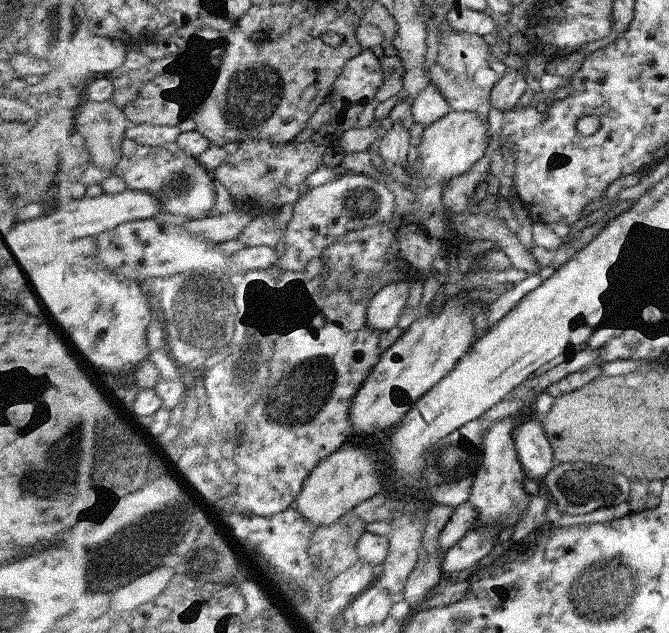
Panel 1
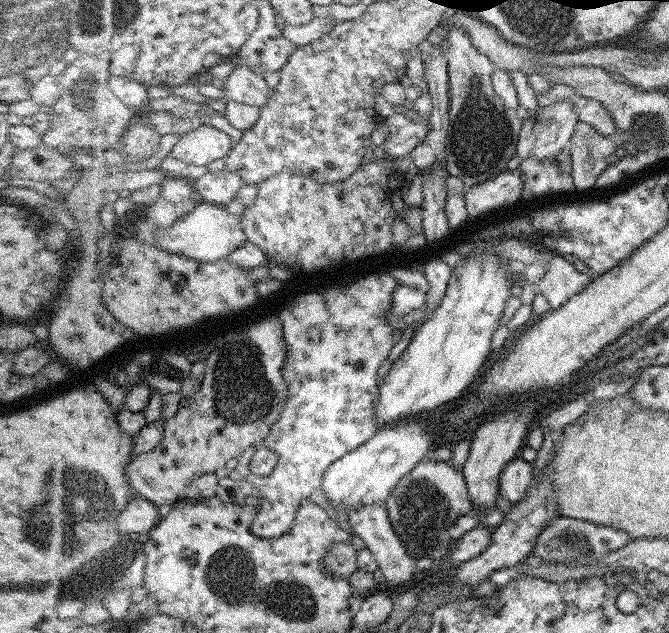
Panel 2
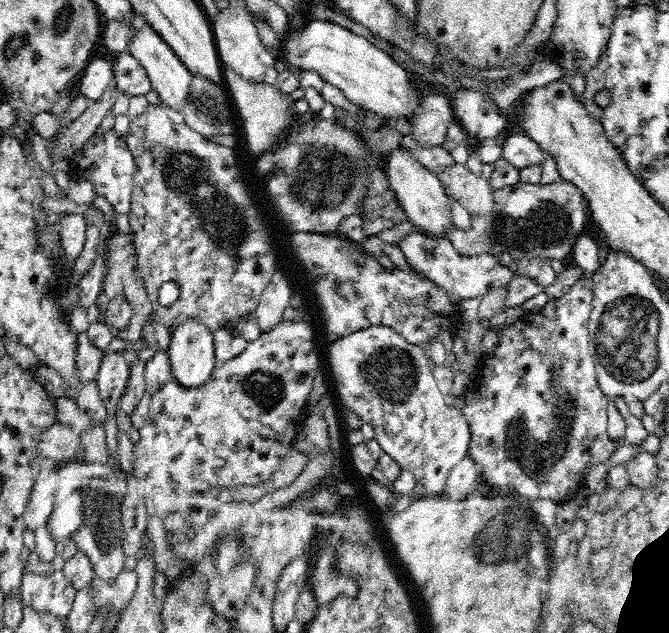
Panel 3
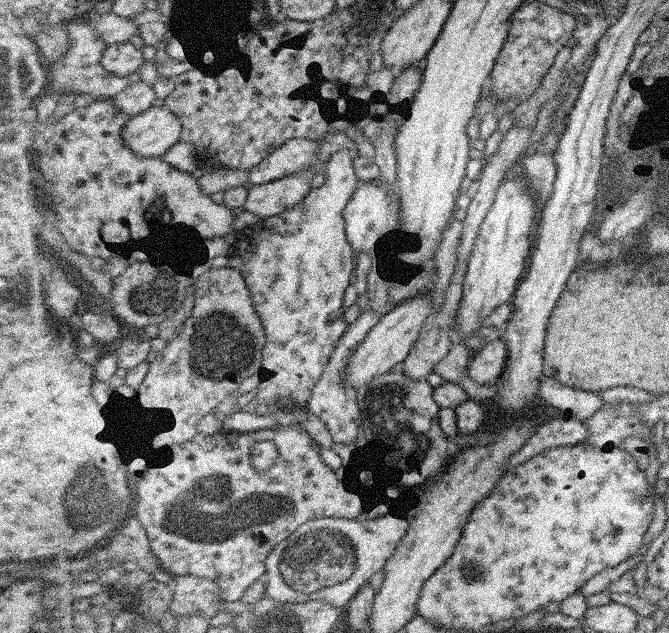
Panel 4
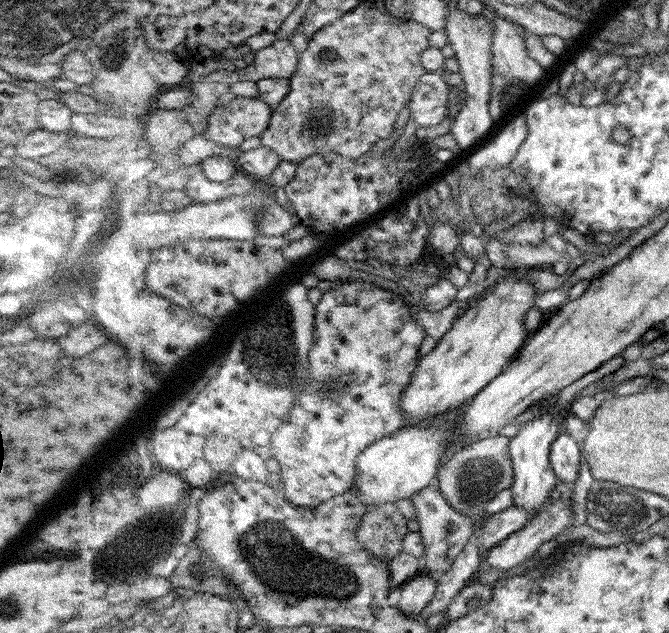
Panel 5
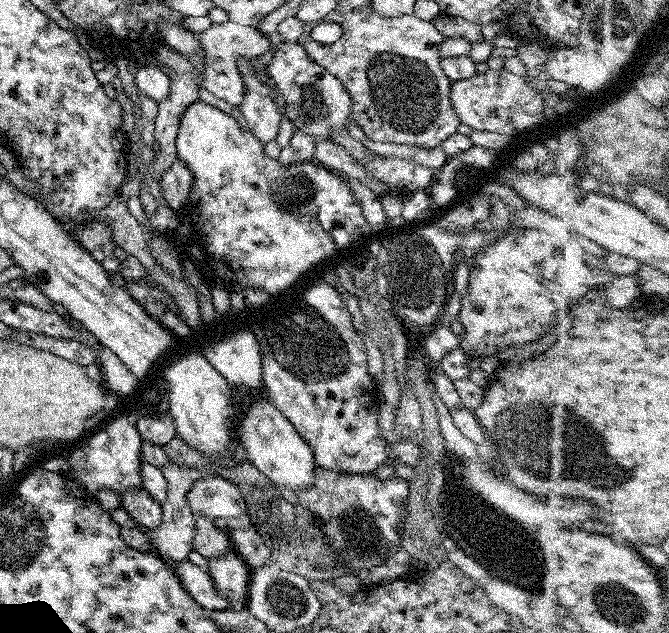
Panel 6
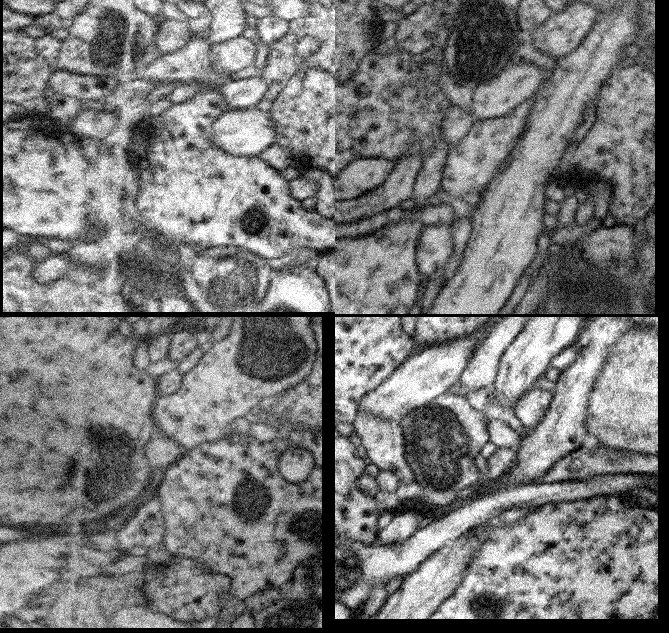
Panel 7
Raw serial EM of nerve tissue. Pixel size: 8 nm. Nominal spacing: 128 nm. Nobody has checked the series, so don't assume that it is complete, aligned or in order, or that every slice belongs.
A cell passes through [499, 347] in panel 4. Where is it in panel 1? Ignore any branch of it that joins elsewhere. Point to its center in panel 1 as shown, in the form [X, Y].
[535, 450]

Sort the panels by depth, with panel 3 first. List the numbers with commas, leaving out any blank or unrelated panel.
3, 4, 7, 2, 5, 1, 6

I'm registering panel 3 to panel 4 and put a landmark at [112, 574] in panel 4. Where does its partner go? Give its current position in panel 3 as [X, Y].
[574, 540]

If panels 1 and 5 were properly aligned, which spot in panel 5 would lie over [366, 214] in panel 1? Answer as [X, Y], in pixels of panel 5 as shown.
[408, 217]

